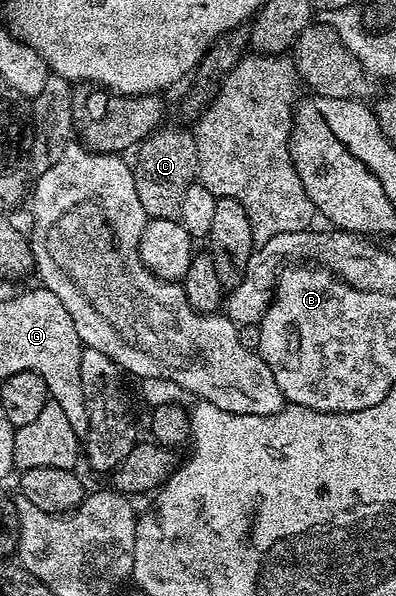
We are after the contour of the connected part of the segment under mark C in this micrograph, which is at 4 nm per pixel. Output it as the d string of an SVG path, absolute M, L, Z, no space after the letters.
M162 126L142 140L137 152L137 164L132 165L135 178L135 194L143 206L146 217L154 220L175 220L180 217L183 206L183 194L187 186L198 179L197 141L194 133L185 128Z

